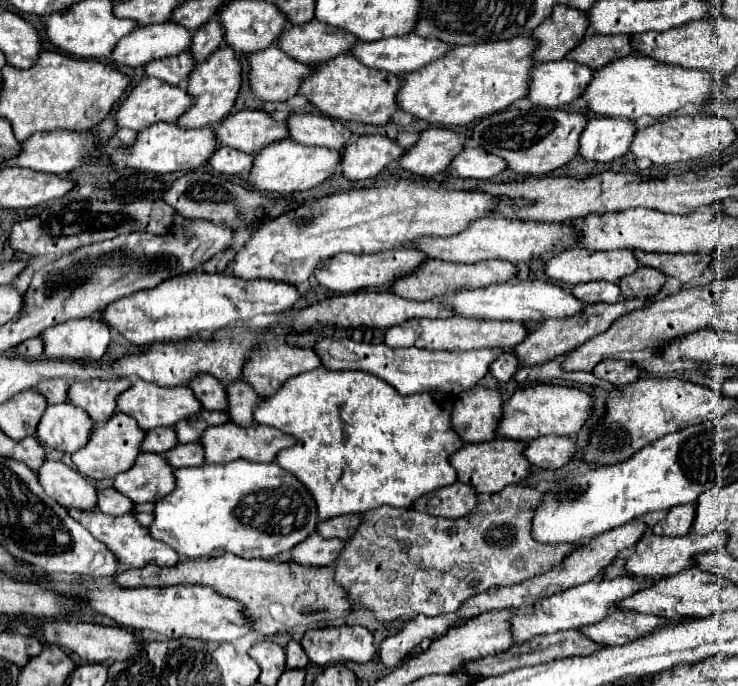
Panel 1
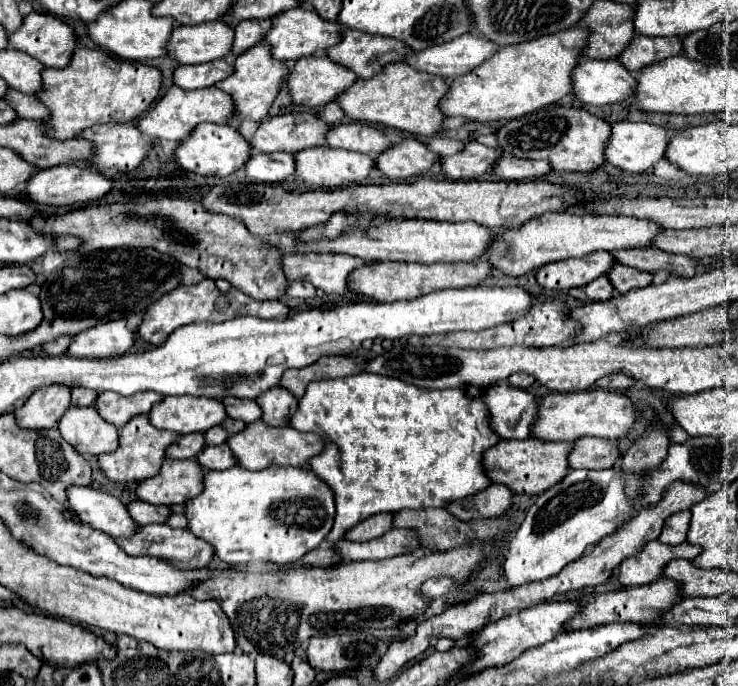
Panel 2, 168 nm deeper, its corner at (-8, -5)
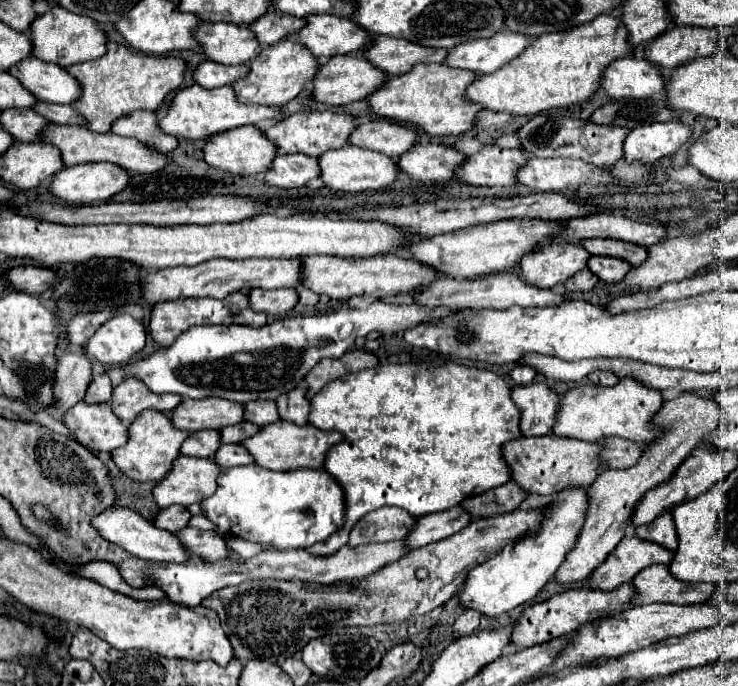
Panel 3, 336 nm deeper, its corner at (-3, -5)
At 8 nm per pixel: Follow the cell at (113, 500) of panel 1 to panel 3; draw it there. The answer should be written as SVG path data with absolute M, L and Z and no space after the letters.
M171 505L171 507L165 507L165 509L161 509L157 515L155 515L155 519L153 519L153 525L155 527L159 527L159 529L165 529L165 531L179 531L181 527L185 527L187 525L187 521L189 521L189 511L185 509L185 507L181 507L181 505Z

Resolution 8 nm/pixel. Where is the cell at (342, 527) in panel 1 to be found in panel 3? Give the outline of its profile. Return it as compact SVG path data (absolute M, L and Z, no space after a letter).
M381 507L367 513L353 525L349 533L349 545L357 547L367 543L399 541L403 535L407 535L411 523L415 523L415 517L407 515L407 511L399 507Z

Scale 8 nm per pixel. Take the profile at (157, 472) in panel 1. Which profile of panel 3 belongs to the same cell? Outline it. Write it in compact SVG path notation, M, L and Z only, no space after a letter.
M179 457L173 461L171 471L153 487L153 499L157 507L169 505L191 505L199 503L205 497L215 493L215 479L221 469L213 459L197 459L197 457Z

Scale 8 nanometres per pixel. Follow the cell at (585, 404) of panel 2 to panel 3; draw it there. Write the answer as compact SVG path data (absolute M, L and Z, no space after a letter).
M623 377L615 387L579 385L561 395L555 415L553 433L559 437L573 437L581 441L599 441L603 437L623 437L635 443L649 443L659 437L659 429L651 423L653 415L663 405L661 393L639 385L631 377Z

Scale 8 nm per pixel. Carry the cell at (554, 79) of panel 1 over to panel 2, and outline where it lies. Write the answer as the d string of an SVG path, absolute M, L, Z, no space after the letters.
M582 59L572 71L574 95L586 105L612 105L636 93L636 77L618 59Z

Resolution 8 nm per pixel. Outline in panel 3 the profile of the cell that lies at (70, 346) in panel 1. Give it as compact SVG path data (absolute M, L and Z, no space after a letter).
M127 313L115 315L83 345L87 357L103 365L125 365L145 345L143 325Z

